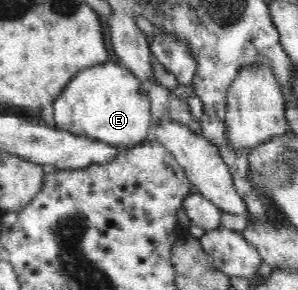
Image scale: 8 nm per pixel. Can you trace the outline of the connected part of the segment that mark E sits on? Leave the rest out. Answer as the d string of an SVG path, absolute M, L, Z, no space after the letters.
M105 62L80 70L52 102L52 125L91 140L116 147L133 147L150 137L152 118L147 88L119 63Z

